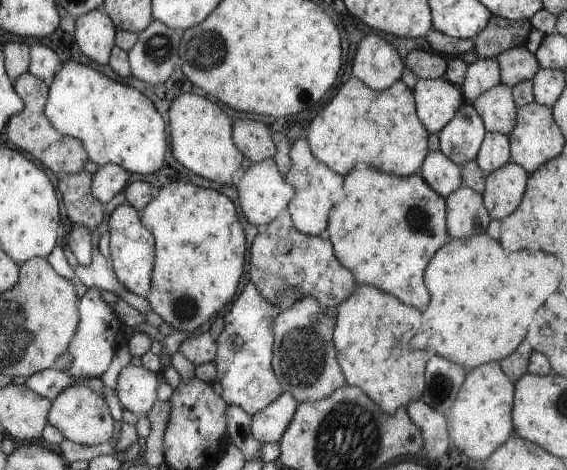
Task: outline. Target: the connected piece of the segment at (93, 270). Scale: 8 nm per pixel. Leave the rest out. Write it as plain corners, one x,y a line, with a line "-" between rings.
93,246
92,260
89,265
79,264
74,269
76,280
82,281
87,288
94,287
103,289
103,291
111,291
120,299
131,304
135,309
138,309
145,314
153,312
151,304
146,297
138,296
130,292
116,278
114,267
110,260
107,260
97,246

